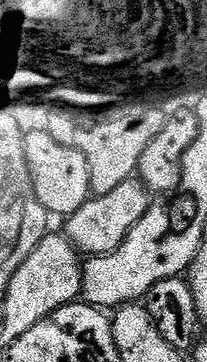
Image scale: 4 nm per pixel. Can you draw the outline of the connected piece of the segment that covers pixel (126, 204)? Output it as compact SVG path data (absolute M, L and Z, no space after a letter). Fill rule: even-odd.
M138 178L126 179L124 183L117 185L117 189L113 189L113 193L92 195L87 199L85 205L81 205L81 209L77 209L77 213L73 213L66 220L65 234L76 251L84 256L113 253L119 248L121 241L129 237L129 229L133 229L133 225L137 225L137 221L145 217L152 198L152 192L148 191Z

